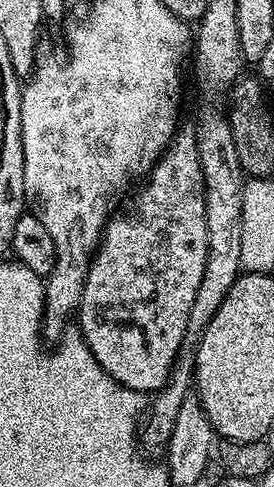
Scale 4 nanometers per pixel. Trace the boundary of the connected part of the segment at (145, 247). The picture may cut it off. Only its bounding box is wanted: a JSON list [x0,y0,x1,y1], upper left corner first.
[76,129,208,393]

